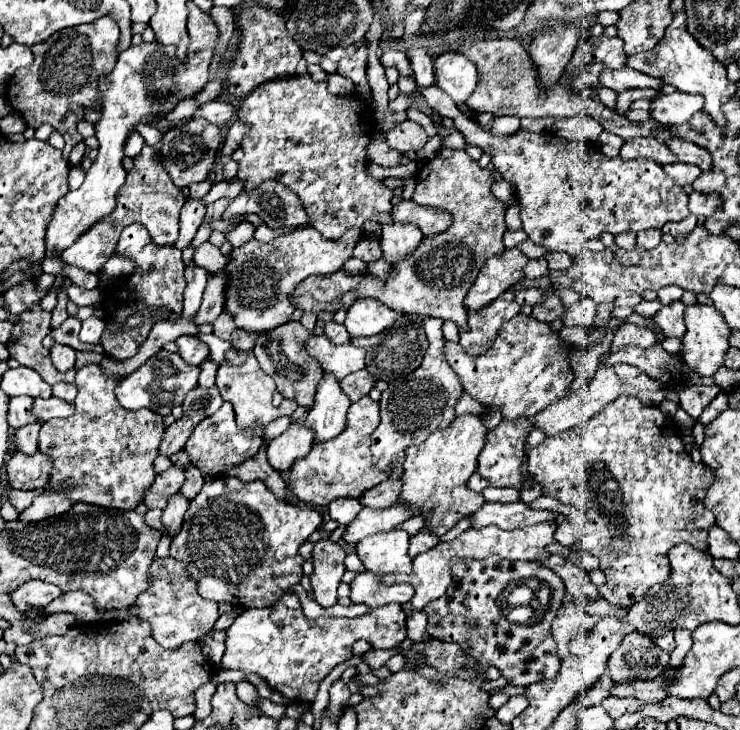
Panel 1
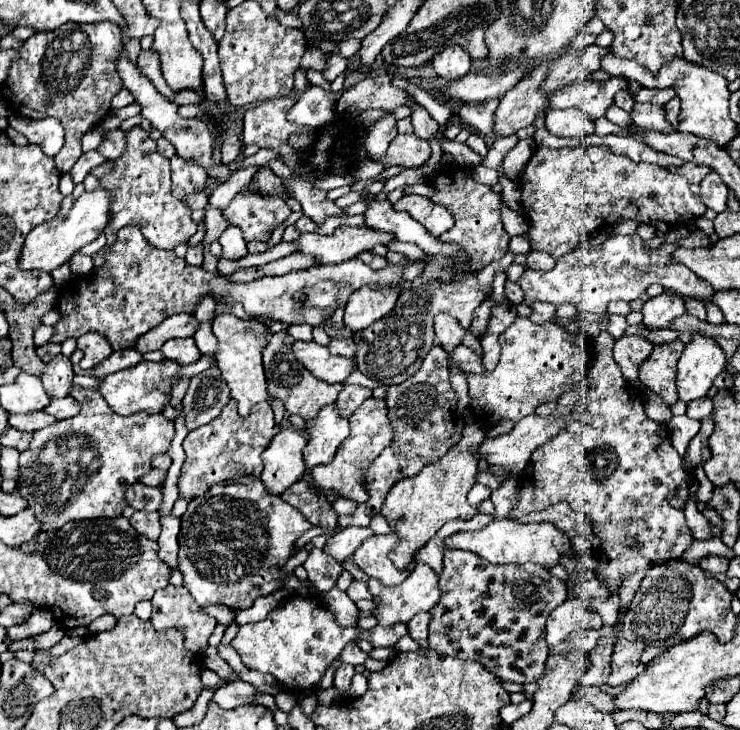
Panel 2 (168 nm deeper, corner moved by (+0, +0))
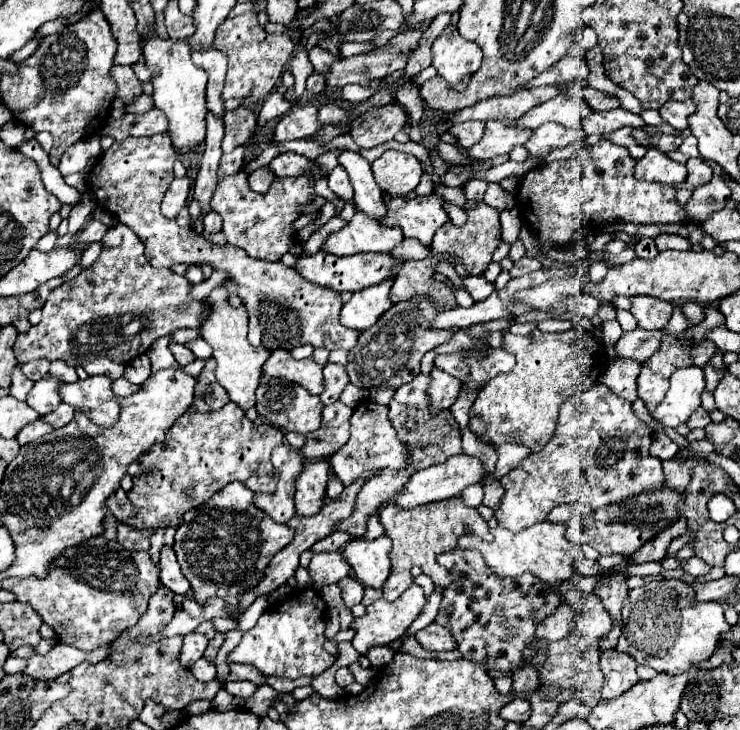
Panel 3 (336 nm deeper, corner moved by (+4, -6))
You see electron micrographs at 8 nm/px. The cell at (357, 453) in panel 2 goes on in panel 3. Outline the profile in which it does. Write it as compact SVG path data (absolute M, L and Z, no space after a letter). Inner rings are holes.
M374 401L360 403L350 417L350 441L330 459L334 475L348 487L364 471L372 469L404 469L408 465L408 447L396 437L396 431L388 419L388 407Z

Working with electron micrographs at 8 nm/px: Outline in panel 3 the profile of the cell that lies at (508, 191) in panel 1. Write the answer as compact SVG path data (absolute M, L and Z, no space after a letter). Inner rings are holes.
M490 183L484 195L484 203L492 205L494 209L512 209L516 207L516 197L512 193L506 193L498 183Z

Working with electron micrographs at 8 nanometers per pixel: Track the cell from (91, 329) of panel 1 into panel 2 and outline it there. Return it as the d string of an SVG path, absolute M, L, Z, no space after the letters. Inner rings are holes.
M92 331L78 337L78 349L84 351L84 359L80 361L82 369L96 367L98 363L102 363L112 353L112 347L108 345L108 339L100 337L100 333L92 333Z

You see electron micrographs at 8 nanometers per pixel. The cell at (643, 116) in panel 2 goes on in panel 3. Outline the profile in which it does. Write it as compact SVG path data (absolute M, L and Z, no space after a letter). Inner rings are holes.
M622 107L612 109L612 111L600 111L600 113L592 113L590 117L584 119L584 131L588 131L588 135L608 135L620 127L632 125L632 127L642 127L644 121L640 115L634 115Z

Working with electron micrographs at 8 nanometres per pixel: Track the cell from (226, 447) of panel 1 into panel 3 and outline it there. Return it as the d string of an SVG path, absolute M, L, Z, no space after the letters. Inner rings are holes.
M228 403L224 409L212 415L200 415L188 409L164 435L162 443L156 443L148 455L142 455L138 463L148 469L144 475L136 475L128 499L136 505L136 515L126 525L140 531L152 531L166 527L178 527L184 521L184 513L204 505L216 491L224 489L232 481L244 483L254 493L274 493L278 475L270 463L272 451L284 443L284 433L268 423L254 427L246 419L244 411L236 403Z

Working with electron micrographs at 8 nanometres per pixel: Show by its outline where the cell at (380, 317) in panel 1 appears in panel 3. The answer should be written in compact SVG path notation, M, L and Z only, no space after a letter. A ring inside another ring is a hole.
M386 279L378 285L352 293L352 299L342 305L340 323L358 331L372 327L380 319L380 315L392 307L392 301L388 297L390 287L392 279Z

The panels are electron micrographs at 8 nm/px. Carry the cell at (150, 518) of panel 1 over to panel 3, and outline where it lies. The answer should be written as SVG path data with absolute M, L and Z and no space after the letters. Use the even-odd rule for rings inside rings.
M118 525L118 535L116 535L116 541L128 549L128 551L148 551L150 549L150 535L148 531L138 531L138 529L132 529L128 525Z

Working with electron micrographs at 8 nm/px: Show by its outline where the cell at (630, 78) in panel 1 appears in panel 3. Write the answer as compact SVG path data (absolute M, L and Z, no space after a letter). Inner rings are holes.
M560 93L554 99L534 107L524 117L520 117L516 121L516 127L534 131L542 123L554 121L554 123L560 123L560 125L570 127L570 129L580 129L582 127L582 119L588 117L590 113L592 113L592 109L588 109L588 105L584 101L574 101L566 93Z

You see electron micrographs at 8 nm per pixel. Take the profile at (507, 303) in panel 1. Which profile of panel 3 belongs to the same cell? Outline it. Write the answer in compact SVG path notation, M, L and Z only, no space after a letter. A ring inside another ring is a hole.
M436 367L432 369L430 377L432 383L428 385L428 409L432 411L432 415L436 415L444 409L450 409L450 405L456 401L460 391L460 381Z

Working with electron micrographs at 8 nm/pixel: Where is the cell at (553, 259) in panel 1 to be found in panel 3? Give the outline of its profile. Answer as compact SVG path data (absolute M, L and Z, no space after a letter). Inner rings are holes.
M524 255L522 259L518 259L518 261L514 263L514 267L512 267L510 275L512 275L512 277L520 277L520 275L526 275L526 273L538 271L540 267L542 267L542 263L540 263L538 259L534 259L534 257L528 257L528 255Z

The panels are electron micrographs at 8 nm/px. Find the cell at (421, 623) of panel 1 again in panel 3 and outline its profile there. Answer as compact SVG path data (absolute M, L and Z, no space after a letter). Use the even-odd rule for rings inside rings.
M432 623L426 629L418 631L416 639L428 651L454 651L456 649L456 639L452 639L452 633L438 623Z

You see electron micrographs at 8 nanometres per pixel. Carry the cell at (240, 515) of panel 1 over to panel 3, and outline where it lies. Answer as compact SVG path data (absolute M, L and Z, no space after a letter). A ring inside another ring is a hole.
M234 481L228 487L224 487L222 491L218 491L208 503L196 507L194 511L188 511L184 515L184 523L176 529L174 551L176 551L178 563L182 567L182 573L186 575L186 579L192 585L192 589L196 591L196 603L204 605L208 599L220 597L230 607L238 605L238 597L244 591L248 591L248 589L252 589L252 587L256 587L260 583L260 579L264 577L264 569L268 567L270 559L284 545L288 545L292 541L294 531L288 525L274 523L264 511L254 507L252 497L254 497L254 493L244 483Z

